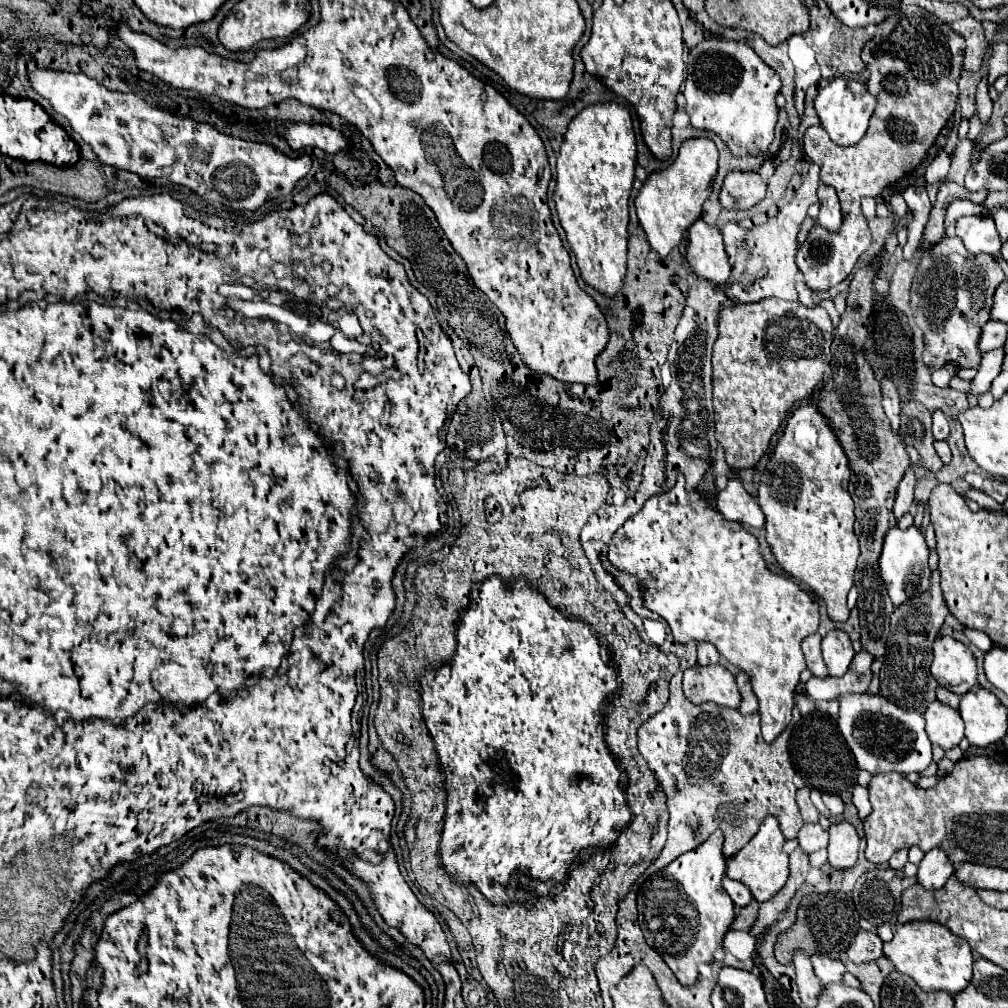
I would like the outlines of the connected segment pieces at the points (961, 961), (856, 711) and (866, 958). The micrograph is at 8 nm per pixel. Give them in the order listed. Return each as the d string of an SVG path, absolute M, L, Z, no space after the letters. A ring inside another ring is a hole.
M908 922L898 924L894 938L884 942L884 954L890 958L894 968L902 974L908 974L924 992L944 990L952 996L962 992L972 980L972 950L966 940L952 934L946 926L938 922Z
M842 694L836 720L858 768L872 776L880 772L920 772L932 762L932 744L924 730L924 716L914 710L902 710L880 694Z
M860 930L848 948L848 958L854 962L872 962L882 956L882 940L866 930Z

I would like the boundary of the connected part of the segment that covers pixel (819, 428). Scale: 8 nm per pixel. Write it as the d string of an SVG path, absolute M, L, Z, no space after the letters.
M818 404L800 406L790 418L778 440L778 446L762 474L758 488L758 504L766 516L766 540L772 546L780 566L808 588L818 592L828 606L828 616L836 622L844 622L850 614L846 606L846 594L854 586L856 560L860 556L854 526L854 502L844 486L844 478L850 478L848 456L834 432L830 420L822 416Z

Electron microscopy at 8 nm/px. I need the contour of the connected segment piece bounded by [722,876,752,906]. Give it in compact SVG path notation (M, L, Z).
M724 876L722 886L724 886L724 890L730 894L730 898L734 900L734 904L738 904L738 906L748 906L748 904L752 902L752 894L750 894L750 890L748 890L744 884L734 882L734 880L730 880L728 876Z

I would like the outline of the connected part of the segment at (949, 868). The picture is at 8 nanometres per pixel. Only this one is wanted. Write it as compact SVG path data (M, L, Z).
M934 848L924 854L922 862L918 864L918 884L924 886L926 890L938 890L946 884L946 880L954 874L954 866L948 860L946 852L940 848Z

